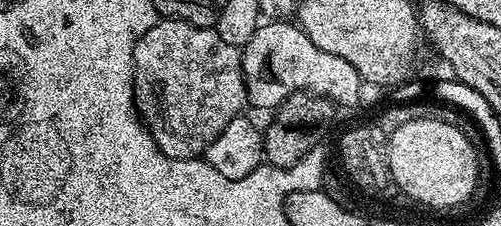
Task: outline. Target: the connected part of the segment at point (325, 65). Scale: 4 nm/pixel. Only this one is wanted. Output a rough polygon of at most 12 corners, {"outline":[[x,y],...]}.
{"outline":[[293,20],[259,24],[240,52],[246,99],[291,93],[354,105],[364,82]]}

